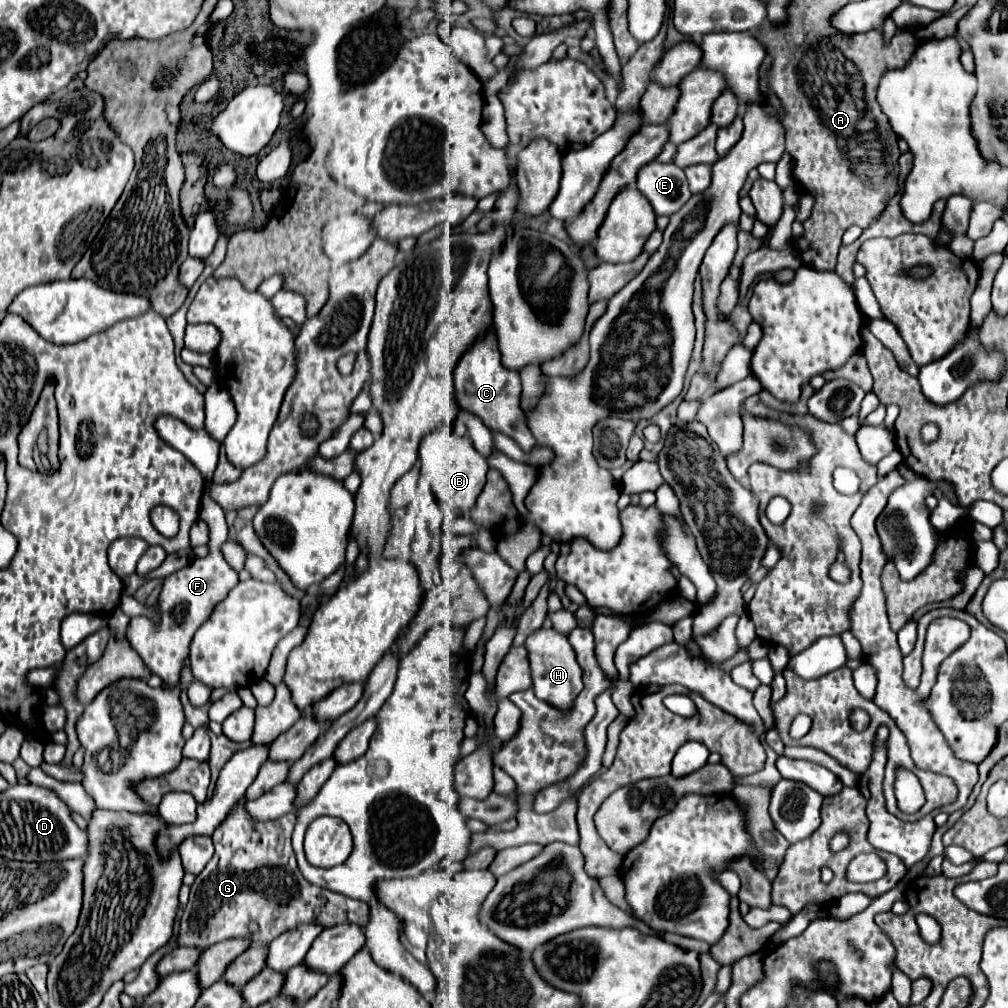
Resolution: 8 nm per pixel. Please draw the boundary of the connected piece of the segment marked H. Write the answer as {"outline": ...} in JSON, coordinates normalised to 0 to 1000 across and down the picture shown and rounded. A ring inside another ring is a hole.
{"outline":[[[535,623],[531,627],[531,631],[525,631],[525,635],[521,637],[521,643],[525,645],[531,690],[559,706],[566,704],[570,692],[578,685],[578,675],[576,675],[576,663],[572,659],[572,653],[570,653],[570,647],[568,647],[564,635],[561,631],[557,631],[555,627],[549,627],[549,623],[545,623],[545,625]]]}

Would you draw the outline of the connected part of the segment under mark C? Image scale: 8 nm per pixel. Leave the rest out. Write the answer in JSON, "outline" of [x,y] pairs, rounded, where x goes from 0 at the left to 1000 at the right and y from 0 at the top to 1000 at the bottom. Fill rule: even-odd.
{"outline":[[[481,331],[479,337],[473,337],[465,349],[455,357],[451,365],[451,385],[453,385],[453,401],[455,405],[477,413],[479,421],[487,429],[501,431],[509,435],[519,448],[527,448],[531,442],[531,435],[523,423],[523,415],[519,407],[515,405],[515,393],[517,393],[517,377],[515,371],[509,367],[499,365],[497,351],[493,347],[491,331]]]}

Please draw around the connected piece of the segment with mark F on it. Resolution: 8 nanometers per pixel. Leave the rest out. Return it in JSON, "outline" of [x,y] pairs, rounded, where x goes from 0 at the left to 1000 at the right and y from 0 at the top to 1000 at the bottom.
{"outline":[[[201,491],[198,501],[197,514],[207,520],[209,536],[207,536],[207,552],[193,554],[191,560],[172,567],[164,573],[158,603],[160,603],[160,619],[136,611],[128,617],[125,633],[130,641],[138,647],[144,655],[148,665],[156,669],[164,681],[176,681],[180,677],[180,665],[184,655],[188,653],[188,641],[195,627],[195,623],[209,611],[211,603],[225,593],[227,585],[237,579],[237,569],[223,558],[219,550],[219,540],[225,536],[225,520],[223,510],[215,498],[211,498],[206,491]]]}

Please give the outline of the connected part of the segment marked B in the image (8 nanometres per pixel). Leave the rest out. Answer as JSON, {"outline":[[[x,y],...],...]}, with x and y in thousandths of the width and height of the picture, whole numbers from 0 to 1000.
{"outline":[[[441,427],[428,429],[422,433],[416,444],[416,460],[418,468],[426,470],[430,490],[439,506],[439,512],[459,512],[469,506],[473,492],[477,490],[477,484],[481,482],[481,472],[483,472],[483,456],[469,444],[467,437],[463,433],[451,435],[449,431],[443,431]]]}

